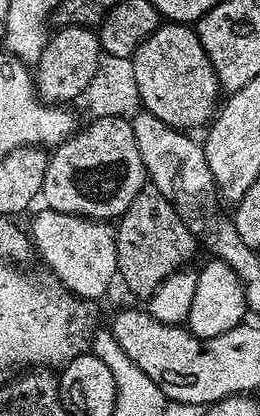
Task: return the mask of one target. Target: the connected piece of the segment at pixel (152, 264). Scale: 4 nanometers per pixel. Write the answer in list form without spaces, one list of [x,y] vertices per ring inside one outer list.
[[[150,182],[145,183],[142,190],[134,197],[134,202],[119,217],[116,229],[116,270],[119,279],[136,296],[147,298],[162,286],[170,274],[187,269],[192,255],[198,249],[197,237],[182,222],[182,218],[174,210],[174,206]]]

